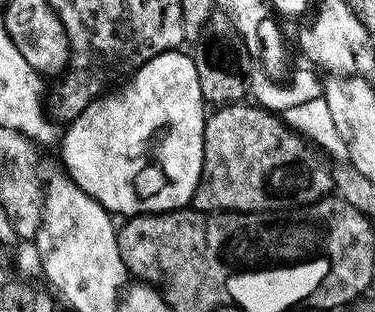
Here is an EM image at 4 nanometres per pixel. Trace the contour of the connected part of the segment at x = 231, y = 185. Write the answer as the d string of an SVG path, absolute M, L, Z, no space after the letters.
M237 102L226 104L215 109L216 112L207 117L204 122L204 165L200 175L200 184L196 187L194 208L198 212L275 212L277 210L296 210L301 206L312 204L315 200L322 200L329 195L334 188L334 172L323 160L321 153L299 132L291 128L281 120L279 115L273 114L267 108L261 108L252 102Z

